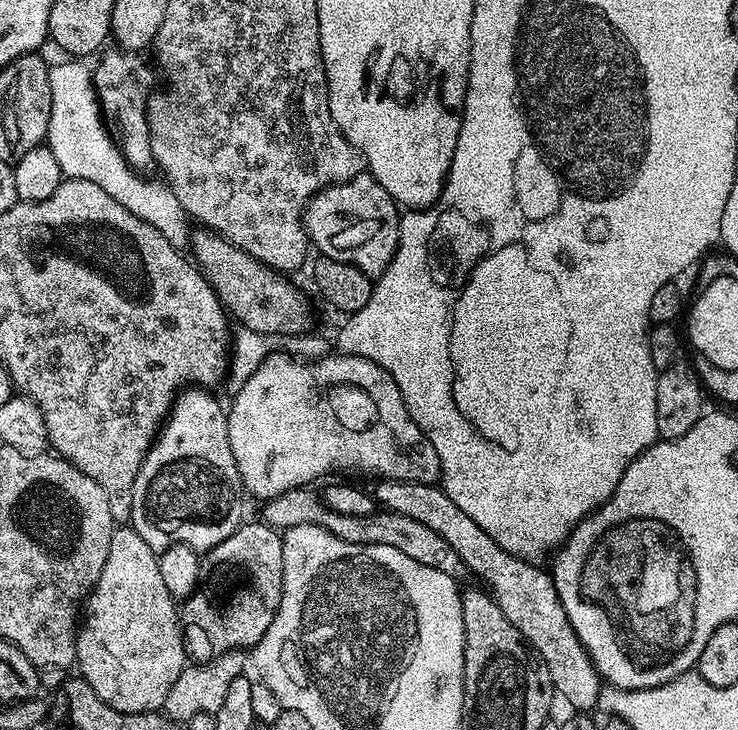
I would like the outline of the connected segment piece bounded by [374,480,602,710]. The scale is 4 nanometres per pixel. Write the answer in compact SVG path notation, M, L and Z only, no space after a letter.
M380 480L377 485L374 499L381 509L397 512L406 518L414 518L414 522L422 522L422 526L428 526L430 530L434 530L434 534L446 538L446 542L450 542L454 554L458 554L462 558L465 569L469 573L473 572L478 579L484 580L483 587L487 589L496 605L500 607L502 614L506 614L506 618L510 618L510 622L523 634L528 645L544 659L544 665L550 670L552 686L558 693L559 699L561 696L572 707L572 710L592 710L588 708L594 707L599 700L601 703L602 681L600 674L592 665L588 651L582 646L578 634L574 634L574 626L570 626L570 618L566 614L566 610L562 610L562 602L558 598L558 590L554 586L551 575L545 569L543 572L539 568L541 566L539 563L519 560L514 554L502 550L502 546L498 546L498 542L494 542L494 538L490 538L490 534L486 534L486 530L482 530L478 526L478 522L474 522L474 518L462 514L462 510L458 510L458 506L454 506L454 502L446 495L443 487L436 484L404 484L400 480Z

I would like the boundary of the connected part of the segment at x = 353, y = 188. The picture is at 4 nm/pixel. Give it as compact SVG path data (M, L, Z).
M363 172L346 183L324 188L304 210L304 228L309 243L325 259L344 262L366 273L369 279L377 280L393 260L400 233L400 210L385 187Z

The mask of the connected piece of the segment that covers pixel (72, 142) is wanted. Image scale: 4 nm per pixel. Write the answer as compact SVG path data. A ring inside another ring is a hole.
M64 58L61 64L53 63L49 67L50 126L46 147L58 160L65 178L94 182L94 186L106 190L106 194L124 206L130 214L157 228L162 238L166 238L166 242L170 242L173 248L183 249L183 244L185 247L190 240L189 217L184 215L184 208L178 198L174 198L167 183L155 184L152 180L143 180L140 177L143 175L133 171L124 159L100 111L100 101L96 99L96 88L92 84L93 69L84 64L87 63L76 58Z

